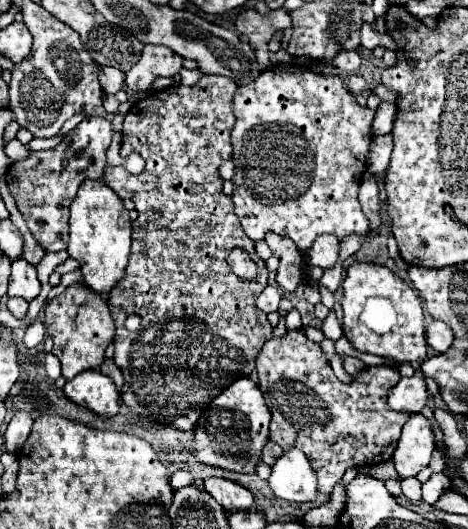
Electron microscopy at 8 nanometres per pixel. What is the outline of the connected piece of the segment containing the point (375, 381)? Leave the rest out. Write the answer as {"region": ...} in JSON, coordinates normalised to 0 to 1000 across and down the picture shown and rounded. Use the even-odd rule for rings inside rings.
{"region":[[[643,622],[613,626],[609,637],[575,641],[562,652],[545,698],[566,762],[583,784],[579,834],[605,849],[643,849],[682,902],[682,932],[703,940],[741,887],[831,871],[848,845],[853,819],[882,781],[840,777],[827,766],[831,735],[857,716],[853,701],[784,694],[754,713],[750,724],[729,724],[682,660],[686,656],[660,645]],[[609,660],[643,664],[630,664],[609,682]]]}

